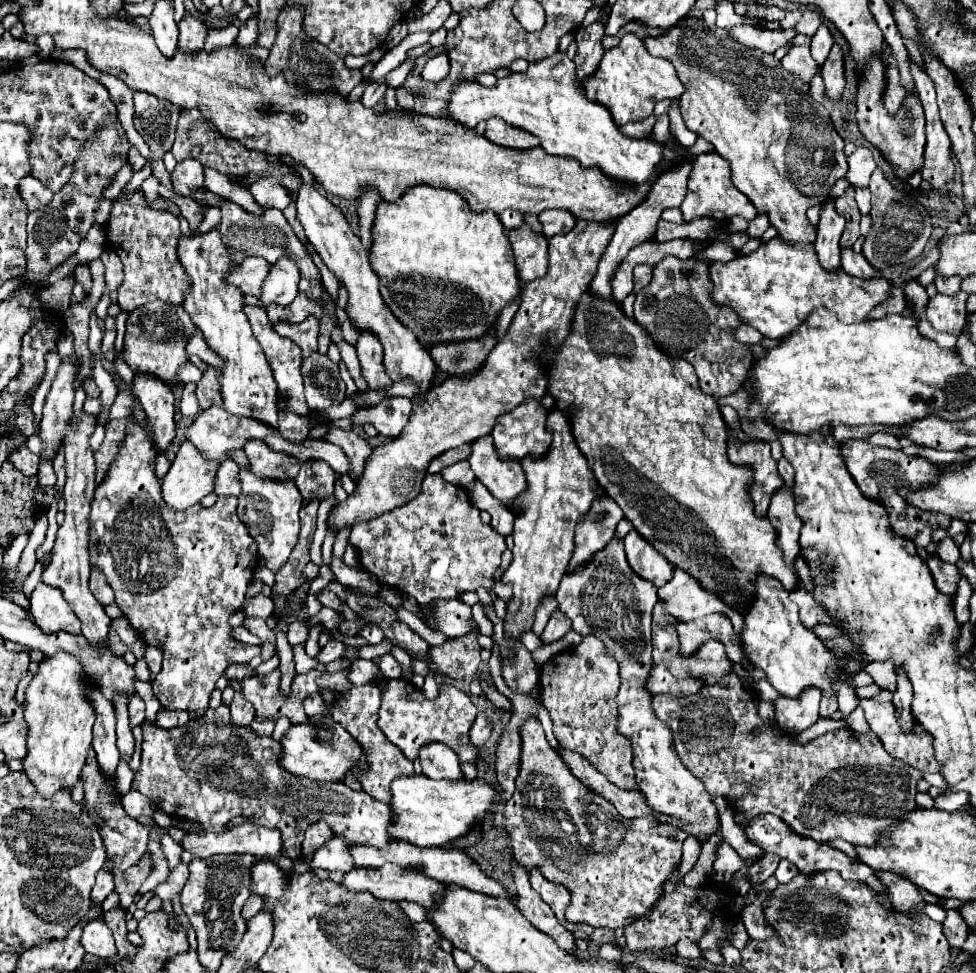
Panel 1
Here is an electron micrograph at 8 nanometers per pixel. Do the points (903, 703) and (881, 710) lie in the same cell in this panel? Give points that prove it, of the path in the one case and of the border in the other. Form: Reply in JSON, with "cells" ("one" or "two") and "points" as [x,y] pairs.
{"cells":"two","points":[[890,698],[896,705],[897,713],[900,716],[900,722],[902,723],[902,728],[904,730],[910,730],[910,728],[913,726],[914,720]]}

